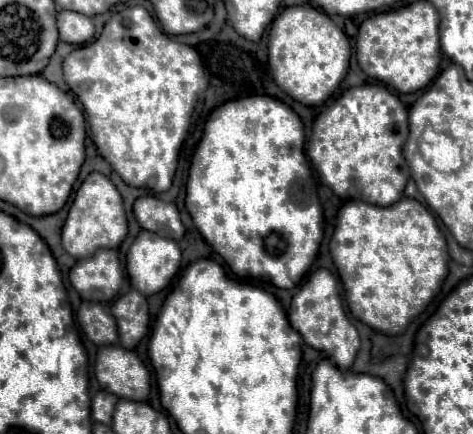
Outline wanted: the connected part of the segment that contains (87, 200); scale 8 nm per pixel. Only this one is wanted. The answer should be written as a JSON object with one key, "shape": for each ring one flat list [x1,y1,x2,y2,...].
{"shape":[[89,173,87,179,77,189,69,215,65,219,65,225,61,231,63,249,77,259,91,257,97,249,119,247,125,235,127,235,127,219,125,219,119,191,103,173]]}

